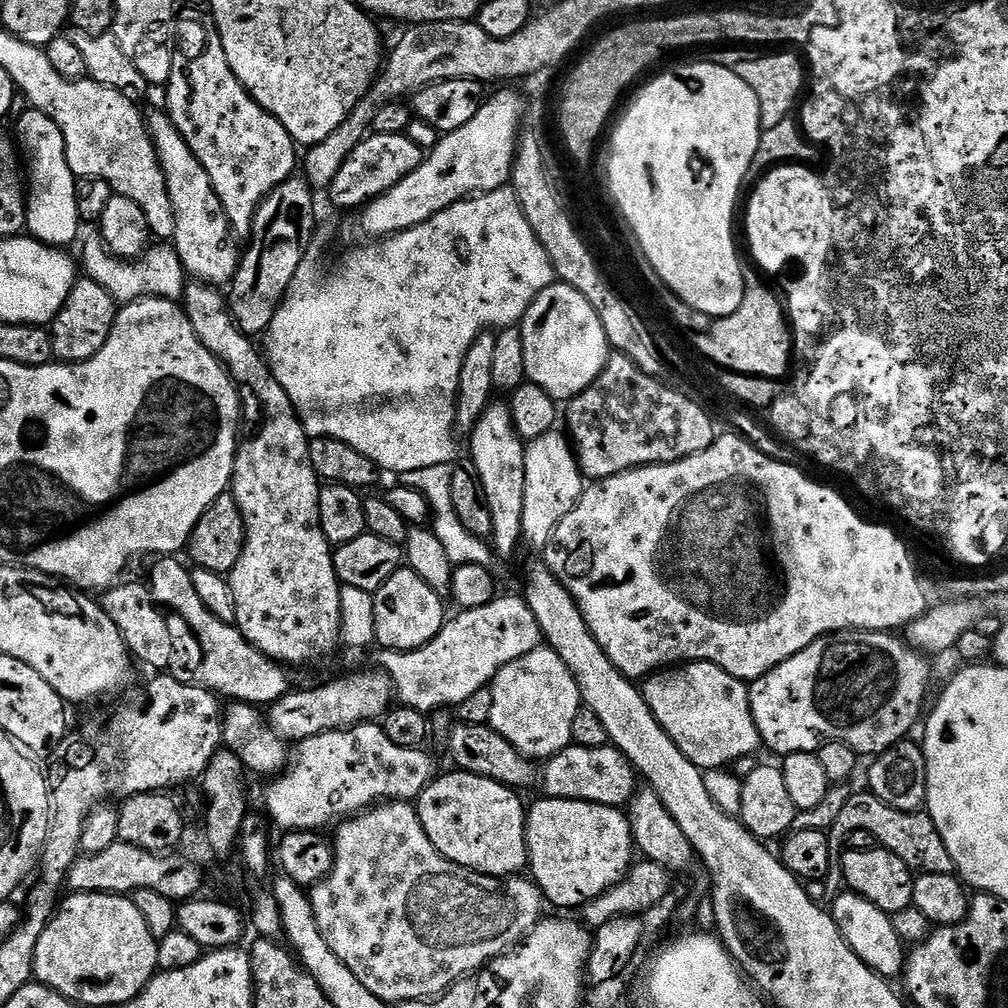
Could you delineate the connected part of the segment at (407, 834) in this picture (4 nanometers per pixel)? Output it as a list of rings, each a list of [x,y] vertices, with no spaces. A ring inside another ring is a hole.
[[[381,802],[343,821],[335,832],[334,866],[327,878],[310,890],[314,918],[322,938],[326,938],[326,946],[385,1005],[423,1001],[424,996],[431,997],[456,981],[479,973],[505,952],[511,952],[542,919],[540,889],[531,879],[520,880],[524,878],[514,875],[507,877],[505,883],[450,862],[430,842],[411,803]]]

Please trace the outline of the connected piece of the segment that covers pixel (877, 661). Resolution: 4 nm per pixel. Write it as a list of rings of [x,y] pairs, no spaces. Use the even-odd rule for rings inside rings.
[[[891,631],[834,632],[818,638],[762,678],[751,681],[748,701],[763,747],[783,758],[795,752],[815,753],[821,744],[835,742],[846,745],[861,757],[875,758],[905,739],[920,711],[921,716],[925,711],[924,699],[928,696],[932,672],[928,669],[929,661],[896,636],[899,635]]]

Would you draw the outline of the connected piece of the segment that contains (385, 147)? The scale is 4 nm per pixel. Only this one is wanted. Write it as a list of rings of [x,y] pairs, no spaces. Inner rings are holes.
[[[371,134],[343,162],[332,184],[326,189],[326,196],[340,208],[359,210],[374,197],[402,182],[406,174],[418,170],[425,155],[425,149],[419,148],[407,134]]]

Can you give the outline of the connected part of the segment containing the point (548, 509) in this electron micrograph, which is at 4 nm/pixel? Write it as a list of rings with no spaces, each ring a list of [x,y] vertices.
[[[552,429],[525,445],[526,498],[523,499],[523,539],[536,550],[542,550],[548,544],[558,522],[576,508],[586,487],[569,439],[559,432],[561,431]]]

